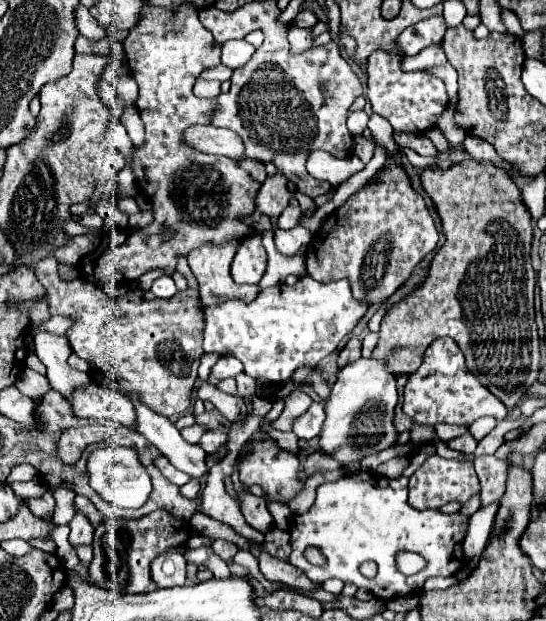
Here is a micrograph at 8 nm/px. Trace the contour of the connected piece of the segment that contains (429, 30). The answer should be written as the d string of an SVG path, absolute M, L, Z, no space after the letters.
M432 16L428 20L422 20L422 22L414 24L408 32L400 34L398 44L404 48L406 56L416 56L426 46L442 42L444 32L446 32L444 18L442 16Z

